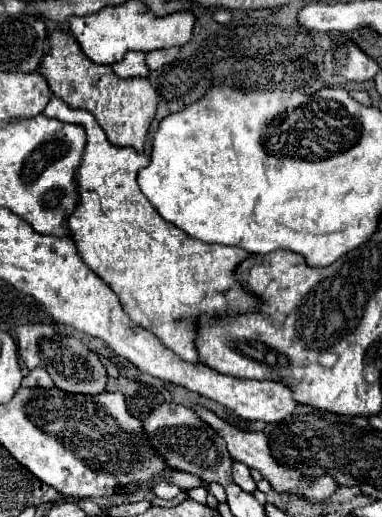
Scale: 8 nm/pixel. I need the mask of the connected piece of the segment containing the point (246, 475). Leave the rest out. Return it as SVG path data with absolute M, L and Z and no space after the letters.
M234 462L234 464L232 464L232 476L234 476L234 482L236 482L244 492L254 492L256 482L252 480L248 466L244 466L244 464L240 464L240 462Z

